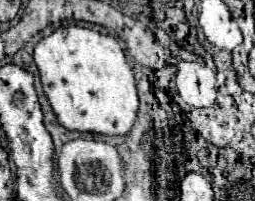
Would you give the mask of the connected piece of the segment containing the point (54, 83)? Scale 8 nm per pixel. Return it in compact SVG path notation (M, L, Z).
M69 25L53 31L35 45L35 63L43 91L57 115L57 121L79 133L127 135L137 119L139 99L133 71L117 39L99 31Z

